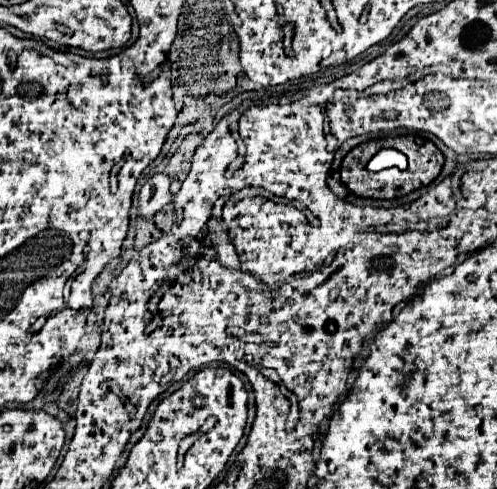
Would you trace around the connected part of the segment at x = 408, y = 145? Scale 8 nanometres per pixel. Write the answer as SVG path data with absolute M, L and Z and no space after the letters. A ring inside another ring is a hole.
M401 135L401 137L385 137L385 139L373 139L373 141L365 141L361 145L357 145L355 149L351 149L341 165L341 181L343 185L357 197L369 197L369 199L393 199L393 197L403 197L409 195L411 191L417 191L421 187L427 187L439 173L443 167L443 155L441 151L423 135ZM383 147L393 147L399 149L401 153L407 155L409 159L409 167L405 171L379 171L379 173L371 173L365 169L367 161L375 155L375 151L383 149Z

